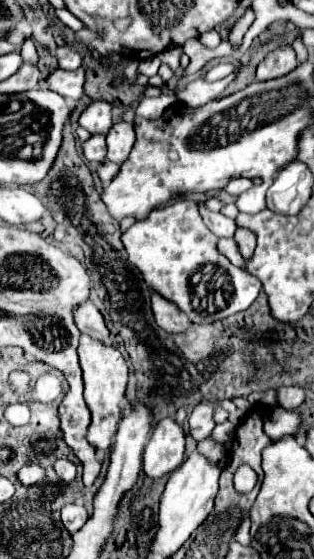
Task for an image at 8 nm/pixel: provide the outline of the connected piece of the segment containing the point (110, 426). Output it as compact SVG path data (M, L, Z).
M80 334L78 358L80 358L82 374L84 374L84 400L92 414L92 422L88 428L88 442L98 450L106 450L112 444L112 438L114 438L118 422L120 422L118 402L124 398L124 392L126 392L128 366L126 366L126 360L122 358L122 354L114 346L94 340L86 334Z

